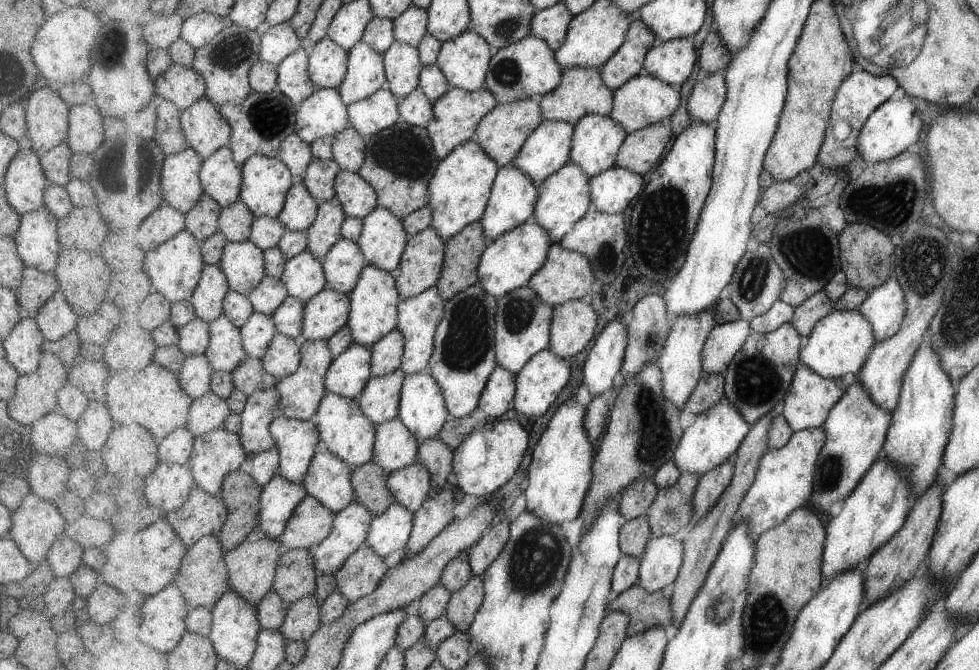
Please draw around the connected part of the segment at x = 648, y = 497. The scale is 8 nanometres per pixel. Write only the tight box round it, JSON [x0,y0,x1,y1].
[619,477,660,521]

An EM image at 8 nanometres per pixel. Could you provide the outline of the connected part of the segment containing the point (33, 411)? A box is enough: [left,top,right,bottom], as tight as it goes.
[6,353,68,425]

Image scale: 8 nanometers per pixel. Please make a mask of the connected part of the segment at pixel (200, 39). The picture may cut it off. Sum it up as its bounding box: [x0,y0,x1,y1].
[182,12,232,49]

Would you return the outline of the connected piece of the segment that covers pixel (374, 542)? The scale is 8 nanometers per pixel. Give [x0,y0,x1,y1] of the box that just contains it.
[367,502,414,558]

